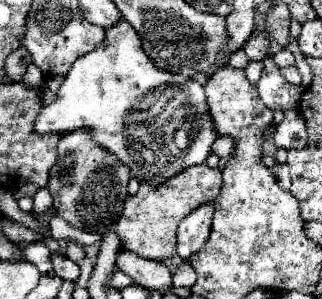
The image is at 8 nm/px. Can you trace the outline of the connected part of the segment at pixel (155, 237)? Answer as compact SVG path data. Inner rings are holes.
M206 164L190 166L158 186L150 186L142 182L140 190L134 196L126 198L124 212L116 222L116 232L120 236L122 248L128 248L148 260L166 260L176 256L178 222L190 212L194 212L198 206L206 202L214 202L220 194L220 188L222 188L220 170L210 168Z

